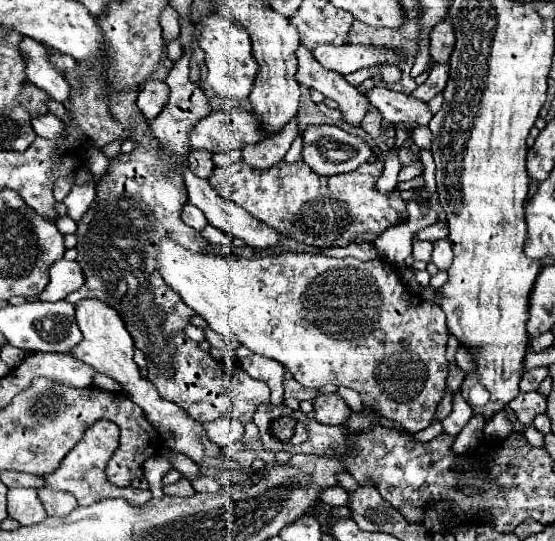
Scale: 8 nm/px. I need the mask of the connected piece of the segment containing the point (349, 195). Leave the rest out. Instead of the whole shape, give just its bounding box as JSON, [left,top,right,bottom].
[208,161,408,247]

